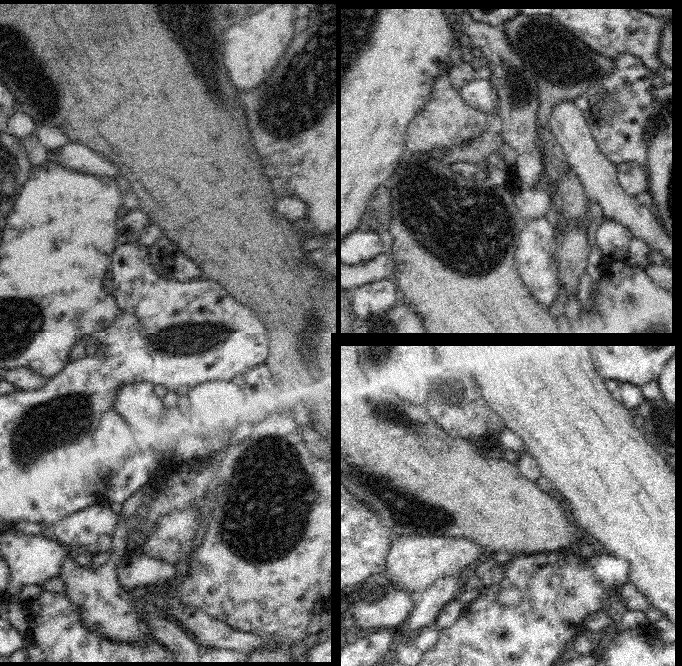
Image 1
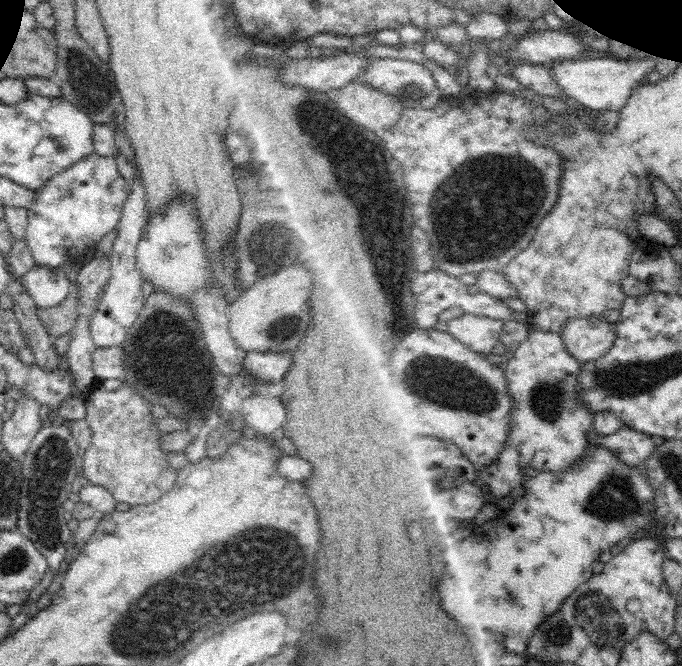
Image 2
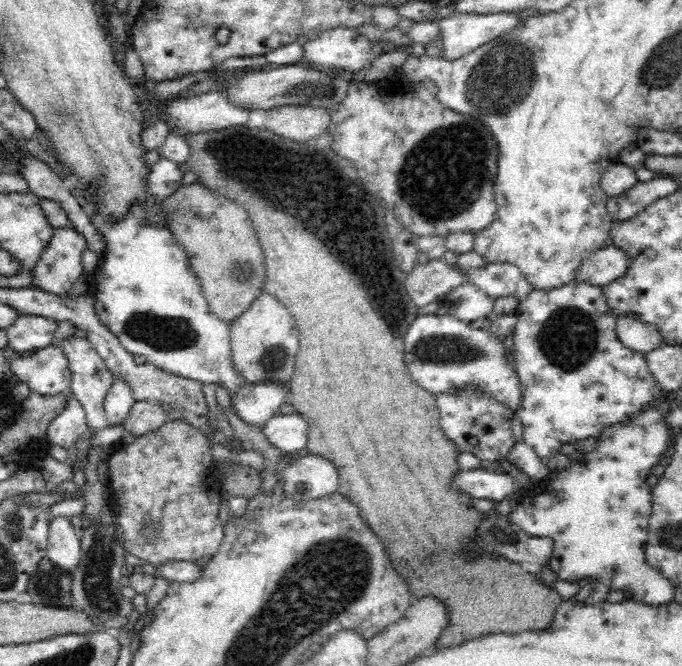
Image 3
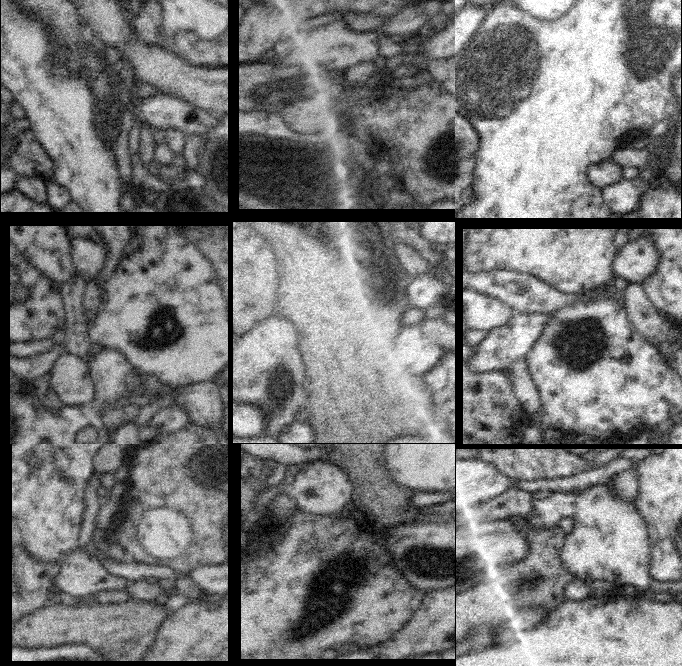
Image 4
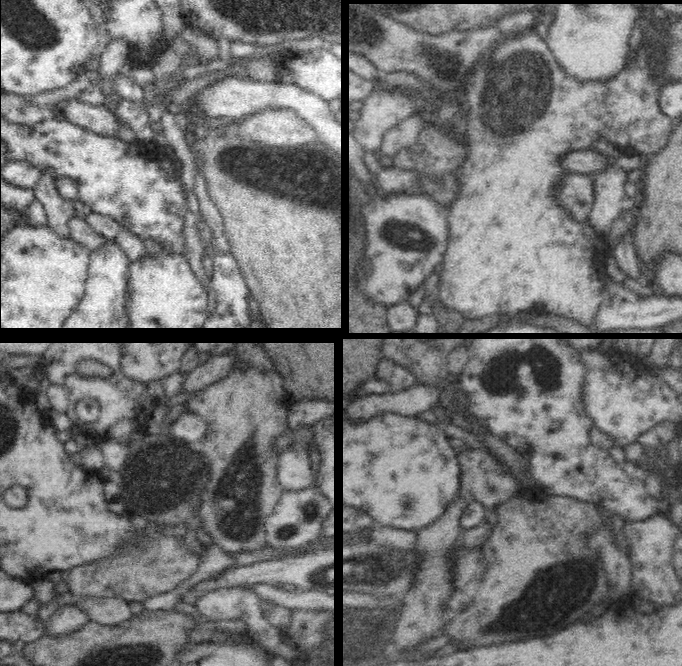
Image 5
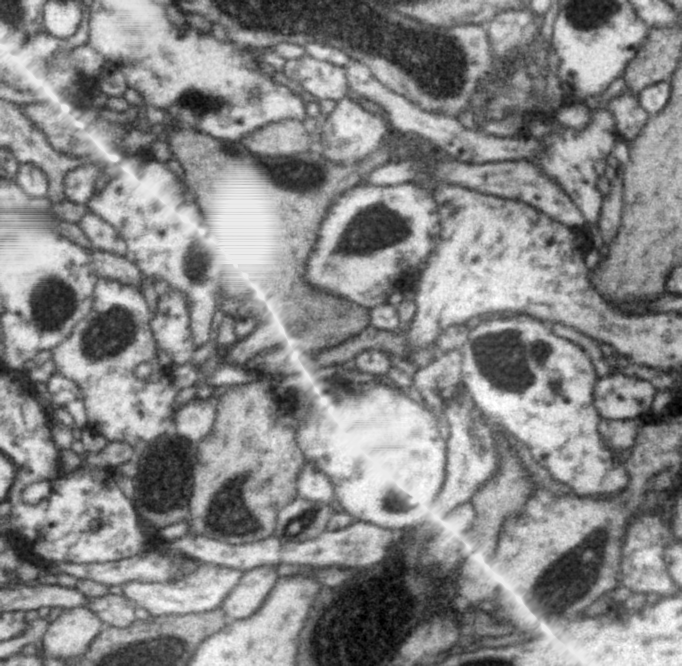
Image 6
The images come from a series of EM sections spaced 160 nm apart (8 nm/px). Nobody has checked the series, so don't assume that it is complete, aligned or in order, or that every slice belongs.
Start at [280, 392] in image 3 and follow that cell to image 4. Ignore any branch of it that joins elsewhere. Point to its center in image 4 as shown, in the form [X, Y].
[238, 420]

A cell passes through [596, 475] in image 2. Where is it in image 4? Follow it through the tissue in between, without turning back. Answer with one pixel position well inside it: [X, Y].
[610, 542]

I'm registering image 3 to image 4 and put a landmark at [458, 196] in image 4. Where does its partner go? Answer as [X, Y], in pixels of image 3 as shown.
[462, 207]

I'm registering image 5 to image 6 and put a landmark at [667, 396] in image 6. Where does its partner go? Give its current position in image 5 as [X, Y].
[673, 406]

